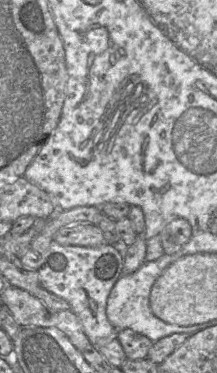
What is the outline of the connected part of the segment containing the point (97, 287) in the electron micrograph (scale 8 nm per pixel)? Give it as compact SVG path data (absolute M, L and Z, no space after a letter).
M53 241L40 255L42 265L37 270L40 286L69 303L93 346L100 349L114 340L118 331L107 317L106 305L113 286L124 275L121 253L109 243L85 247L61 245Z

